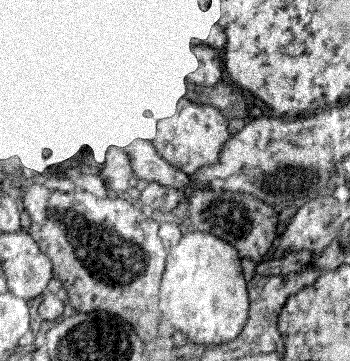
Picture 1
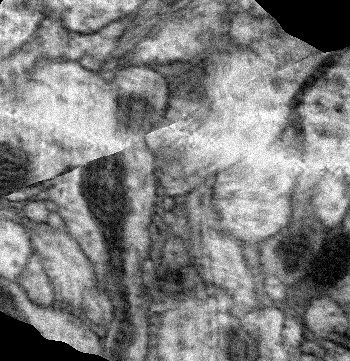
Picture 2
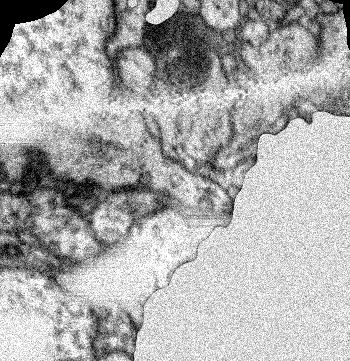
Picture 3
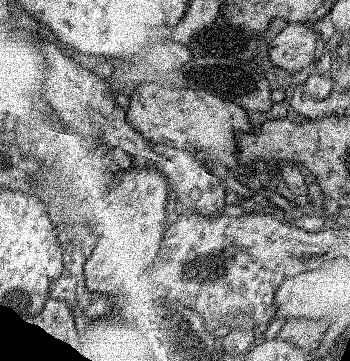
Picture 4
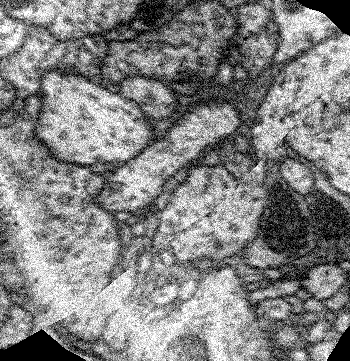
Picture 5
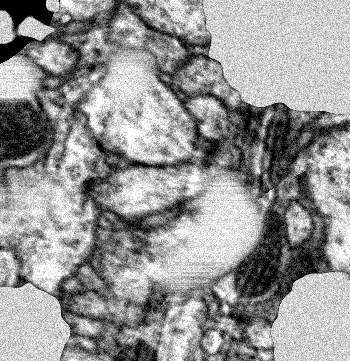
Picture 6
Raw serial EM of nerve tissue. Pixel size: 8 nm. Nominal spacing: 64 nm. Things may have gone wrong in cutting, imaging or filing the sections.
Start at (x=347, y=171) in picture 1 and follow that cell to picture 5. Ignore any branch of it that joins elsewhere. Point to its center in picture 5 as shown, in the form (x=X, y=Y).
(x=255, y=54)

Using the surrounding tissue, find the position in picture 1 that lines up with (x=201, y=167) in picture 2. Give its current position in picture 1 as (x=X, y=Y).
(x=181, y=188)

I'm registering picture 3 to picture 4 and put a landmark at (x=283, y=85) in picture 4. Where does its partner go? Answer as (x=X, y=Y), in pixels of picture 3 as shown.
(x=231, y=44)

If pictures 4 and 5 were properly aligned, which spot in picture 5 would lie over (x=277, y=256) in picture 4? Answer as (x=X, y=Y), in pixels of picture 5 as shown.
(x=73, y=272)

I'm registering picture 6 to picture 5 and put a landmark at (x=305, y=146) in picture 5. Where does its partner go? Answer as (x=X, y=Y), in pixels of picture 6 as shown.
(x=320, y=198)

